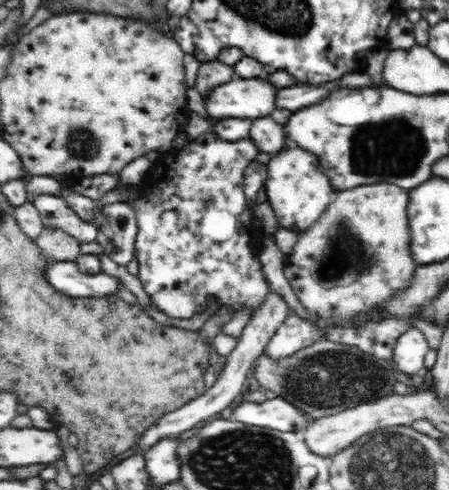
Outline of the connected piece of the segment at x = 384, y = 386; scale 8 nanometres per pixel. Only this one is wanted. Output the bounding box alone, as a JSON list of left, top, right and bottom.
[252,340,397,421]

